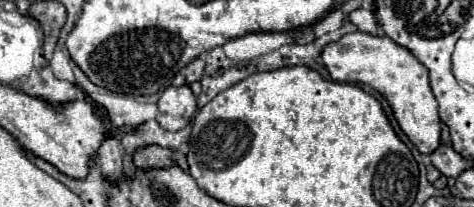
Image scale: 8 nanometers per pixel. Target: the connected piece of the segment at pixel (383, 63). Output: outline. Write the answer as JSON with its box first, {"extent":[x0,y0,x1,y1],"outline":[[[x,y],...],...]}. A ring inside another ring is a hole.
{"extent":[321,32,441,154],"outline":[[[353,32],[345,34],[337,42],[327,44],[321,52],[321,60],[331,80],[367,84],[377,90],[389,102],[395,120],[419,152],[431,154],[441,144],[441,120],[437,112],[437,100],[429,86],[429,72],[407,48],[395,44],[387,36]]]}

